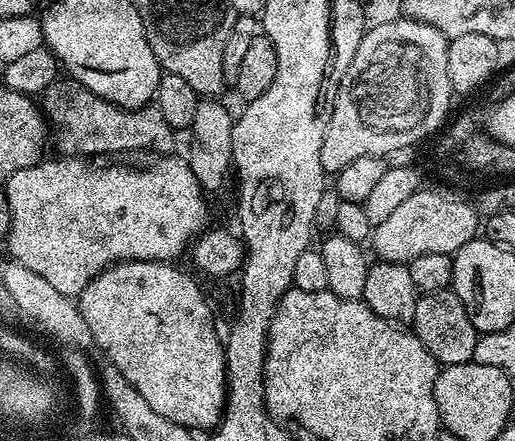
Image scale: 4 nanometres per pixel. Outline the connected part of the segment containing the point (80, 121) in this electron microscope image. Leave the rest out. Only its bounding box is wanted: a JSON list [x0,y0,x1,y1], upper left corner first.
[43,79,174,159]

